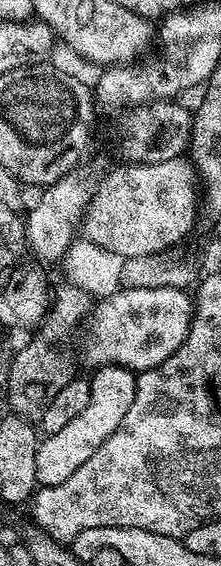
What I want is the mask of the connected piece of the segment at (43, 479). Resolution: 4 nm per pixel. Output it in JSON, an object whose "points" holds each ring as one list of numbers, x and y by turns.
{"points":[[105,363,97,368,101,369,95,370,93,377,88,378,91,400,87,402,85,410,76,419,71,419,67,427,40,438,35,455,35,475,38,486,63,483,67,475,79,471,79,467,87,463,87,459,91,459,91,455,95,455,95,451,99,451,101,444,117,430,119,423,123,423,123,415,127,415,131,403,135,403,137,373,134,370,112,363]]}

